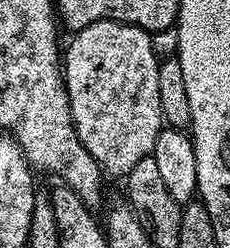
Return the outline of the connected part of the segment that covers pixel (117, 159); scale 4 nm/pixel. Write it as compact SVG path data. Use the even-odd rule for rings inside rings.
M97 20L73 33L70 45L64 48L64 79L70 103L70 120L78 135L78 141L92 154L103 173L110 172L118 178L140 162L140 158L151 155L156 138L164 127L160 110L160 59L152 50L151 33L140 26L132 26L115 20Z

